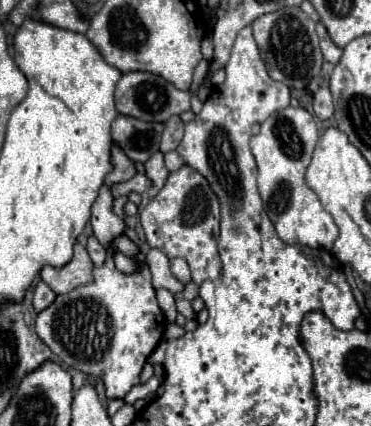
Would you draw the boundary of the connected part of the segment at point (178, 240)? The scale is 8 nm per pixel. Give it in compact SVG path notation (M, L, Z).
M183 165L179 171L169 175L163 189L139 213L139 219L149 247L161 249L167 257L183 257L191 267L193 281L201 285L207 279L221 279L221 259L217 251L219 213L219 197L209 187L209 181L189 165Z

